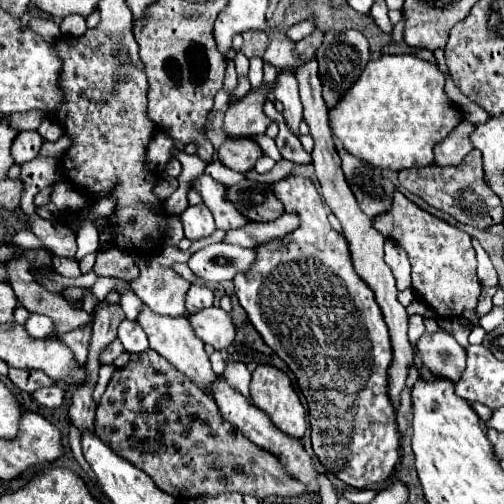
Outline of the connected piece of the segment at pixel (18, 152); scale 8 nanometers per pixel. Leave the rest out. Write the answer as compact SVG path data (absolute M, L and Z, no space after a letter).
M20 131L12 143L12 157L20 165L28 163L34 157L38 157L42 143L44 143L44 139L40 137L38 131Z

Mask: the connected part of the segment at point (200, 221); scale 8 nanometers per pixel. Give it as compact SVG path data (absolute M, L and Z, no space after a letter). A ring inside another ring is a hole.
M204 203L194 205L194 207L188 205L186 211L180 215L180 219L182 219L182 225L184 225L184 235L186 235L190 241L208 237L210 233L216 231L212 213L208 211L208 207L204 207Z

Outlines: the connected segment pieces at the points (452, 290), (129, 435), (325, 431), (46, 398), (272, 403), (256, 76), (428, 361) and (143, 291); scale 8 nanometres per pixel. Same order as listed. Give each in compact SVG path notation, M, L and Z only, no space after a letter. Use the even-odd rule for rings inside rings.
M398 191L392 201L392 211L388 211L388 215L376 215L372 225L386 239L406 249L412 263L412 289L438 313L438 317L460 317L464 309L476 307L482 287L476 277L476 251L464 231L422 211Z
M152 349L130 355L128 363L114 371L96 409L96 437L108 443L116 455L140 467L156 487L174 499L232 491L256 499L312 495L286 473L274 455L250 443L224 421L210 395L204 395Z
M290 175L272 183L272 193L282 201L286 213L298 215L300 225L284 235L284 239L272 239L272 243L256 247L256 259L250 269L234 277L234 293L264 343L294 371L308 403L312 449L320 463L350 487L368 489L368 485L386 481L392 475L400 461L402 447L396 411L392 411L392 403L388 403L388 367L392 365L388 327L380 315L380 307L376 307L372 289L352 267L348 241L330 227L324 201L314 183L306 177Z
M52 385L52 387L46 387L46 389L38 389L38 391L34 391L32 397L34 397L40 405L50 407L50 409L56 409L56 407L60 407L62 401L64 401L64 391L62 391L60 387Z
M258 365L250 381L250 397L256 407L266 411L272 423L290 437L306 433L306 409L302 407L292 381L272 365Z
M252 57L252 59L250 59L248 79L250 79L250 85L252 85L250 93L262 85L262 59L260 59L260 57Z
M446 331L424 333L416 349L422 357L422 365L428 367L434 379L450 379L456 383L466 367L466 349Z
M156 259L140 263L140 275L130 281L132 291L146 303L154 313L160 315L186 315L184 297L190 283L180 277L172 267L160 265Z

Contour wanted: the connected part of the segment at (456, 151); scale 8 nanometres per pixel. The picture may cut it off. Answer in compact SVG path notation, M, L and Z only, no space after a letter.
M462 121L456 131L452 131L444 141L440 141L436 145L436 165L456 165L460 163L474 147L470 143L470 135L472 135L472 123Z

